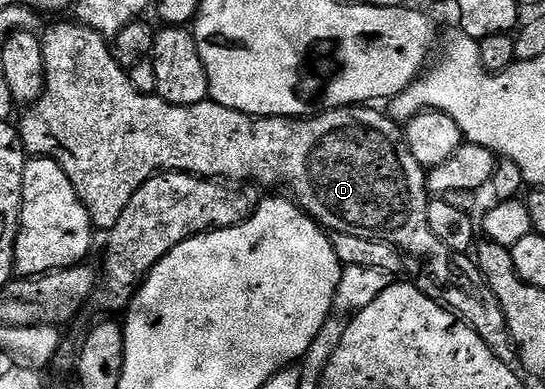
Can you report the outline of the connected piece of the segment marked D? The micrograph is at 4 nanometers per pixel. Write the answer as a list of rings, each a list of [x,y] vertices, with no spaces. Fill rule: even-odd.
[[[78,20],[59,22],[56,26],[49,27],[47,31],[42,31],[41,37],[43,40],[43,55],[45,56],[45,88],[43,89],[43,95],[22,111],[23,119],[17,122],[19,139],[22,140],[23,148],[27,151],[28,155],[37,158],[51,158],[57,164],[61,164],[65,176],[69,176],[77,196],[85,204],[85,208],[91,217],[91,225],[96,231],[111,231],[117,224],[117,220],[121,220],[121,212],[125,212],[125,207],[129,204],[129,200],[133,200],[133,192],[137,192],[137,188],[141,188],[141,184],[148,182],[154,174],[178,172],[180,174],[198,174],[200,178],[212,180],[228,180],[227,178],[232,178],[235,181],[232,183],[254,184],[259,188],[264,188],[263,186],[284,186],[288,190],[284,191],[298,204],[299,209],[304,210],[310,218],[315,219],[320,226],[328,231],[336,234],[349,232],[353,236],[365,236],[366,238],[385,240],[389,244],[398,246],[404,255],[411,257],[412,254],[413,257],[427,262],[427,275],[421,280],[418,279],[417,282],[419,289],[424,290],[434,302],[441,303],[442,306],[459,315],[462,321],[473,328],[473,332],[477,332],[477,336],[481,336],[481,340],[485,340],[485,344],[489,344],[489,348],[493,352],[493,356],[497,356],[497,360],[501,360],[509,367],[516,365],[517,351],[511,340],[509,324],[505,318],[505,312],[501,312],[501,304],[497,300],[497,296],[493,296],[493,288],[489,288],[489,284],[485,280],[483,273],[479,271],[479,266],[475,262],[474,257],[467,254],[455,254],[445,244],[441,244],[441,240],[437,240],[437,236],[433,236],[433,228],[429,228],[429,212],[427,211],[427,203],[429,201],[429,191],[427,189],[428,171],[421,164],[417,164],[417,156],[413,156],[413,152],[409,152],[404,127],[396,122],[394,118],[384,113],[384,111],[383,115],[379,111],[379,108],[360,104],[358,106],[327,108],[324,109],[324,114],[315,112],[310,116],[301,118],[253,118],[250,114],[242,114],[233,108],[225,108],[221,104],[210,100],[201,104],[193,104],[192,106],[178,106],[177,104],[169,104],[164,98],[160,98],[154,93],[148,92],[148,94],[142,94],[131,83],[132,75],[124,70],[121,64],[117,64],[115,51],[109,45],[108,39],[104,35],[98,34],[93,28],[83,25],[82,22]]]

